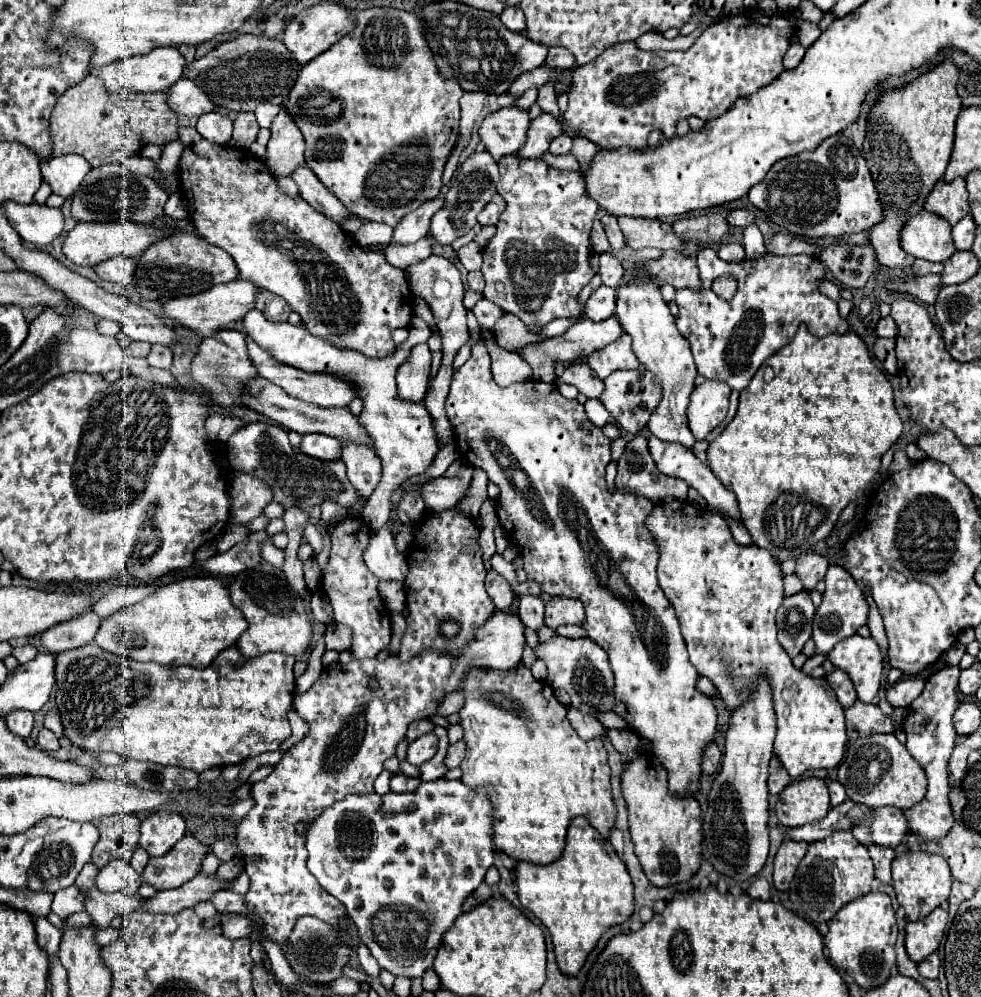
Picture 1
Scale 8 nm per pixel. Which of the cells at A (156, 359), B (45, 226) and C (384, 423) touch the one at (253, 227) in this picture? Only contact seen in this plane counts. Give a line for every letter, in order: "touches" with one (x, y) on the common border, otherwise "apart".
A: apart
B: apart
C: touches (346, 350)

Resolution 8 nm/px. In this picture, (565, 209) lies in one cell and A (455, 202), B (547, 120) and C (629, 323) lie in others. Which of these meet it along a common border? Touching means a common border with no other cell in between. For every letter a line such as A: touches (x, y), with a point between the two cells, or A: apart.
A: touches (499, 176)
B: touches (526, 158)
C: apart

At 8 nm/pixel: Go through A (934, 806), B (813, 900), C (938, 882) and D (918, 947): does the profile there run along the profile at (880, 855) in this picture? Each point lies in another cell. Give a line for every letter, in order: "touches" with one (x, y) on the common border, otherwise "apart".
A: apart
B: touches (872, 861)
C: touches (890, 869)
D: apart

